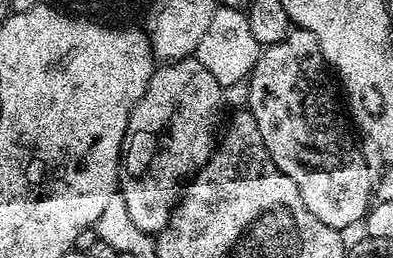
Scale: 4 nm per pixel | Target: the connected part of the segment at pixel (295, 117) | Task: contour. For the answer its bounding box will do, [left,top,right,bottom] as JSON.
[247,29,374,232]

